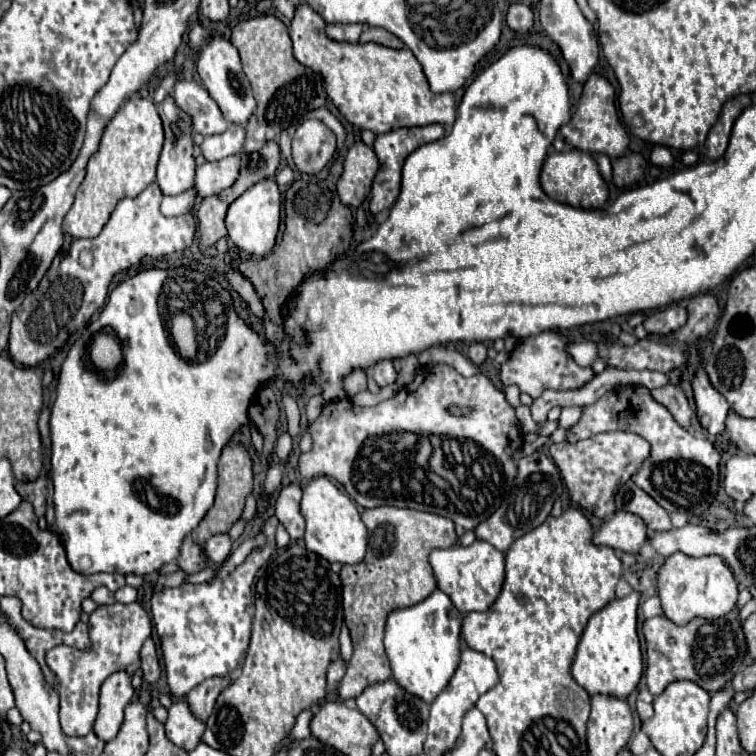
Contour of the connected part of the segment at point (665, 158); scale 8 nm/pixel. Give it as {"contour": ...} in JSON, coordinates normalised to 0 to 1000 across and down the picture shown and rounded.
{"contour":[[[866,192],[860,205],[860,212],[868,218],[886,221],[892,216],[892,209],[882,194]]]}

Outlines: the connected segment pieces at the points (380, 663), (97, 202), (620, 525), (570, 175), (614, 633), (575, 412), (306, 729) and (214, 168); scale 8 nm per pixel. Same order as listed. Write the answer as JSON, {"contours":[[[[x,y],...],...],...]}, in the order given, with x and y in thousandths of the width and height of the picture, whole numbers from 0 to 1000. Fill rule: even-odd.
{"contours":[[[[497,671],[484,673],[479,689],[487,697],[492,726],[487,726],[481,745],[452,750],[450,755],[455,813],[467,853],[458,893],[447,906],[447,919],[452,925],[471,925],[487,906],[516,898],[519,888],[505,853],[511,816],[521,806],[545,803],[561,795],[577,779],[577,763],[566,745],[566,734],[577,724],[598,724],[603,718],[598,689],[561,676]]],[[[172,128],[138,171],[132,197],[116,213],[114,234],[103,247],[101,266],[85,287],[85,306],[101,316],[127,313],[151,279],[153,266],[180,261],[204,239],[214,192],[217,173],[206,139],[190,128]]],[[[815,676],[812,684],[794,697],[788,697],[783,718],[804,721],[828,731],[841,731],[849,718],[854,718],[854,694],[847,684],[825,676]]],[[[765,197],[728,202],[720,213],[714,242],[728,263],[738,269],[749,269],[754,274],[765,274],[765,276],[794,276],[804,263],[804,245],[796,237],[788,213],[783,210],[783,205],[770,202]]],[[[836,782],[823,792],[807,795],[799,806],[788,808],[765,851],[765,861],[757,877],[757,896],[767,909],[772,909],[780,919],[799,917],[815,922],[831,922],[852,888],[847,845],[841,837],[841,808],[844,808],[847,784]]],[[[746,538],[743,546],[741,546],[741,552],[738,552],[738,565],[751,567],[751,565],[762,562],[765,554],[767,554],[767,549],[770,549],[770,538]]],[[[399,940],[392,951],[392,959],[381,970],[381,978],[384,980],[397,980],[397,978],[407,975],[410,972],[410,951],[413,951],[413,940]]],[[[307,205],[283,216],[270,216],[259,224],[259,253],[265,261],[280,261],[304,250],[317,226],[317,208]]]]}

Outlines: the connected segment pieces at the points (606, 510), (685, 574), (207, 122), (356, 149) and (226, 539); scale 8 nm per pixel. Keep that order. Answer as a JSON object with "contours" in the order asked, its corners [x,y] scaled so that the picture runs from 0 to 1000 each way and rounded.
{"contours":[[[[828,570],[791,573],[765,586],[746,583],[728,589],[728,604],[738,615],[757,663],[762,663],[770,673],[775,673],[791,687],[804,687],[815,676],[812,644],[820,644],[825,636],[831,636],[857,602],[857,583],[841,573]]],[[[892,731],[878,742],[870,758],[870,787],[878,813],[894,827],[907,827],[918,816],[947,819],[966,811],[976,795],[976,771],[966,750],[950,734],[910,737],[905,731]]],[[[243,104],[235,107],[230,115],[230,131],[233,139],[254,155],[254,179],[265,176],[275,181],[302,171],[302,160],[291,149],[291,142],[265,110]]],[[[471,187],[455,210],[455,224],[447,237],[447,258],[455,271],[474,274],[489,258],[492,239],[500,229],[500,208],[492,194]]],[[[288,705],[283,708],[272,721],[270,721],[270,731],[280,745],[296,745],[307,729],[307,713],[302,705]]]]}

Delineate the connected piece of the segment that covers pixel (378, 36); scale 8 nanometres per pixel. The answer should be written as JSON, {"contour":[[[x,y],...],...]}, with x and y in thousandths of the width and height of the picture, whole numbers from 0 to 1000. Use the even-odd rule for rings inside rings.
{"contour":[[[481,36],[479,46],[476,46],[476,57],[500,57],[500,60],[508,60],[508,62],[519,62],[519,65],[532,65],[534,57],[521,49],[519,44],[513,44],[511,38],[503,38],[503,36]]]}

